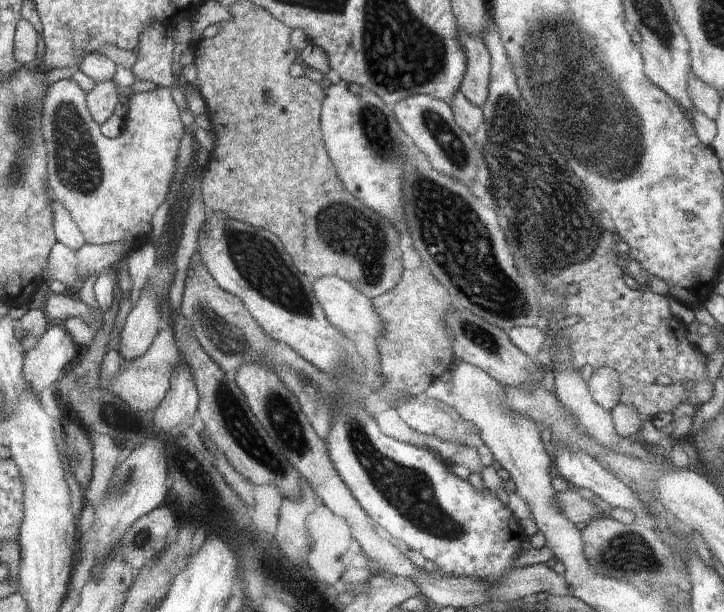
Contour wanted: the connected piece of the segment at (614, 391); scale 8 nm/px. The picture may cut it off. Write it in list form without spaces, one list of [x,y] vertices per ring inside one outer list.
[[[613,368],[596,369],[587,383],[594,402],[602,408],[612,411],[620,402],[621,378]]]

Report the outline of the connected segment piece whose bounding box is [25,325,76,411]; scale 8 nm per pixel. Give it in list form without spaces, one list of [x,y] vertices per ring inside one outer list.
[[[63,325],[46,330],[33,349],[27,350],[25,377],[33,392],[51,410],[61,409],[54,386],[63,375],[64,366],[76,356],[74,340]]]

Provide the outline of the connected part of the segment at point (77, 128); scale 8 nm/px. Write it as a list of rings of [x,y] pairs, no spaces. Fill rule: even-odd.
[[[70,79],[54,83],[45,96],[43,128],[49,150],[49,184],[78,225],[86,243],[94,246],[128,243],[130,248],[137,249],[146,244],[152,215],[166,200],[176,170],[176,154],[184,136],[184,124],[180,122],[178,108],[168,87],[158,86],[129,97],[121,134],[109,139],[102,135],[100,125],[93,119],[87,98],[88,93],[84,88]]]

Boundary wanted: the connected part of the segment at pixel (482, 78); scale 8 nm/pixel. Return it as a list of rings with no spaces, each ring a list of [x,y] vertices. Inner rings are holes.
[[[460,28],[458,30],[461,34],[462,48],[468,57],[468,70],[466,70],[460,91],[471,103],[480,107],[488,100],[488,89],[492,82],[490,52],[480,37],[471,35]]]

